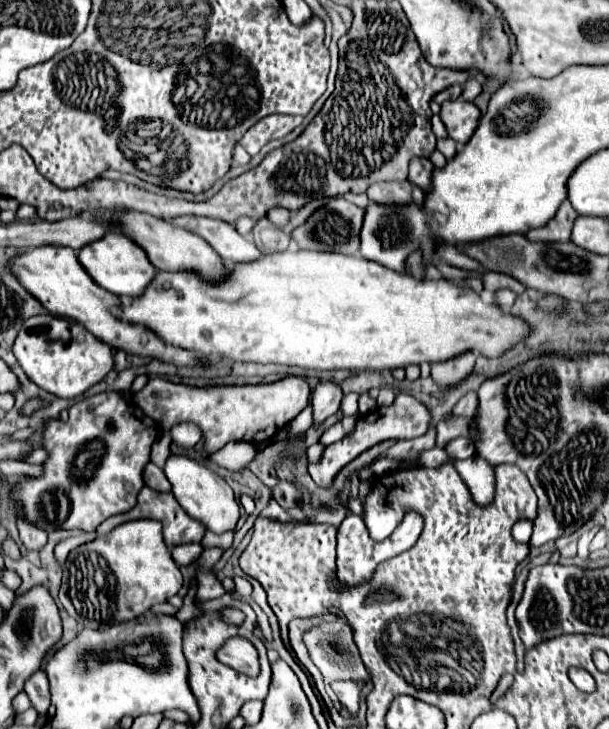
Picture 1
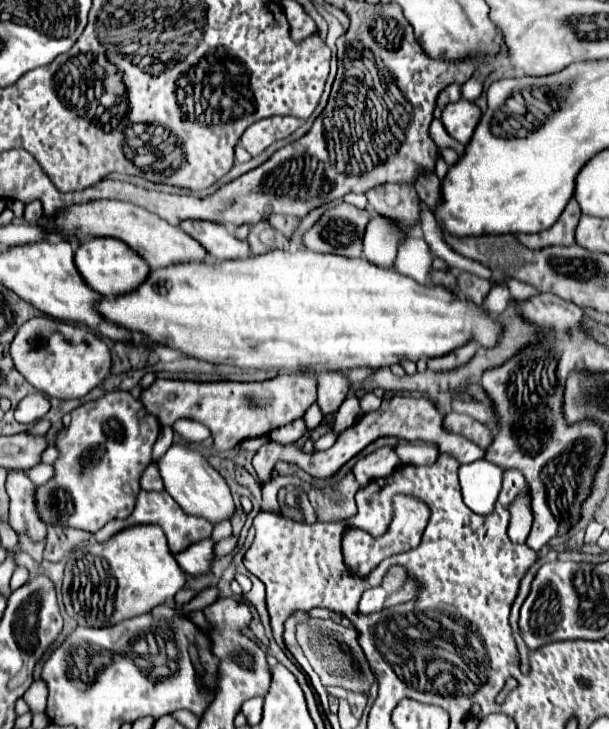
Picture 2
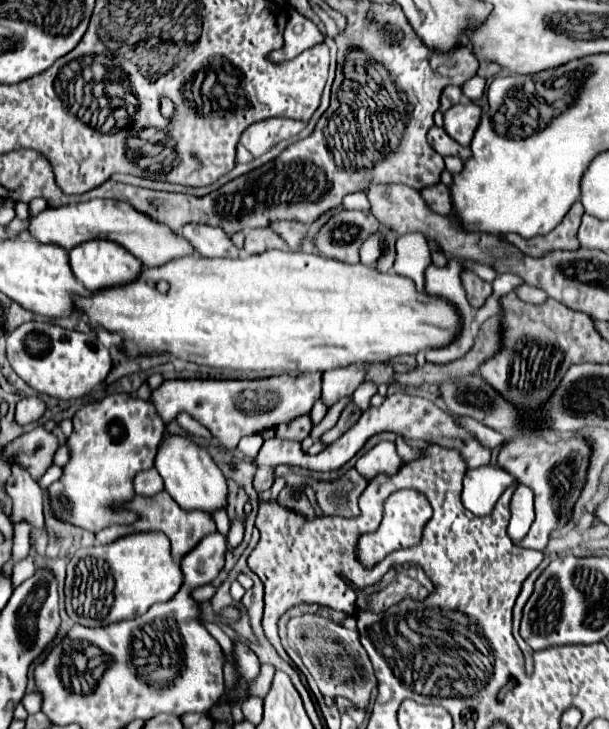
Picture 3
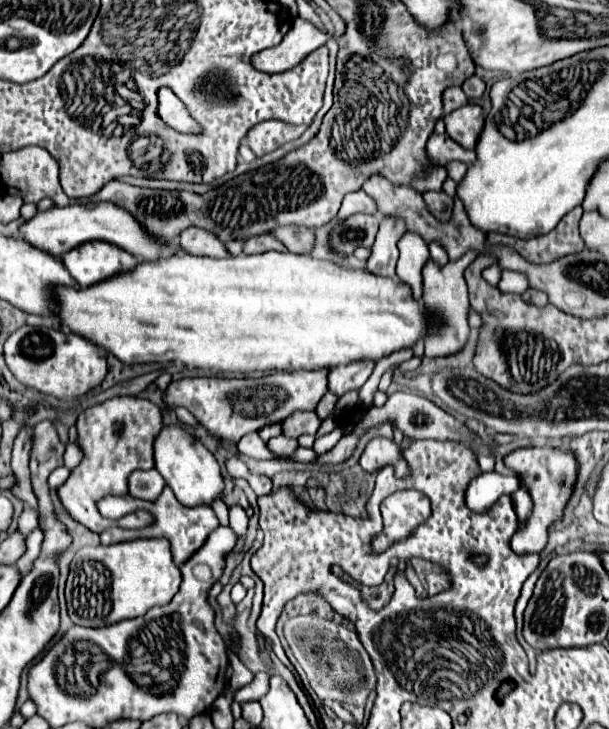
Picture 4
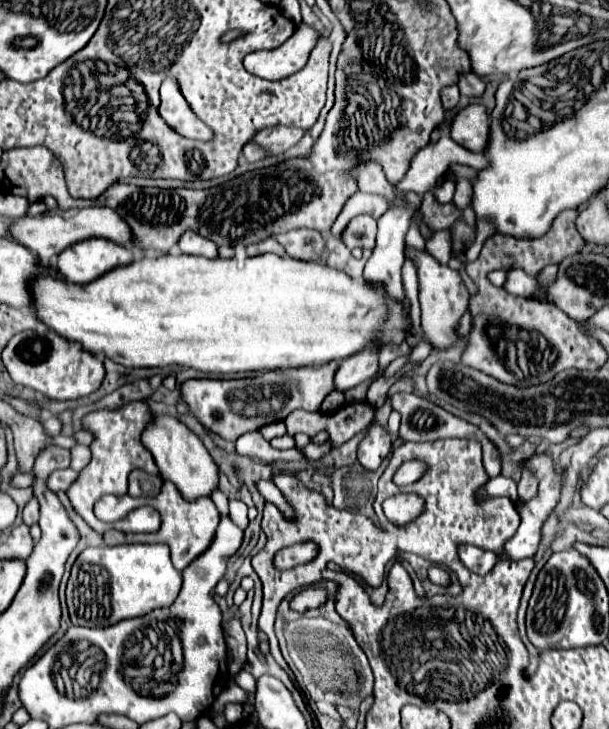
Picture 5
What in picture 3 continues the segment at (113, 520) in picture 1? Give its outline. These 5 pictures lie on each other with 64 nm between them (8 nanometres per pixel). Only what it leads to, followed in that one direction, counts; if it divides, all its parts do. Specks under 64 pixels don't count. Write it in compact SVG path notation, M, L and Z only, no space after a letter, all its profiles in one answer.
M164 490L154 494L154 496L134 496L134 500L128 504L128 508L138 514L138 520L134 524L114 524L114 526L104 528L100 534L96 534L96 540L100 544L110 544L118 536L126 536L126 534L134 534L134 532L162 530L170 538L170 542L172 542L172 556L174 556L174 560L180 562L180 558L186 552L190 552L204 536L216 532L216 524L214 524L212 516L208 516L204 512L186 512L186 510L182 510L178 504L174 504L174 500L170 500L168 492L164 492Z

